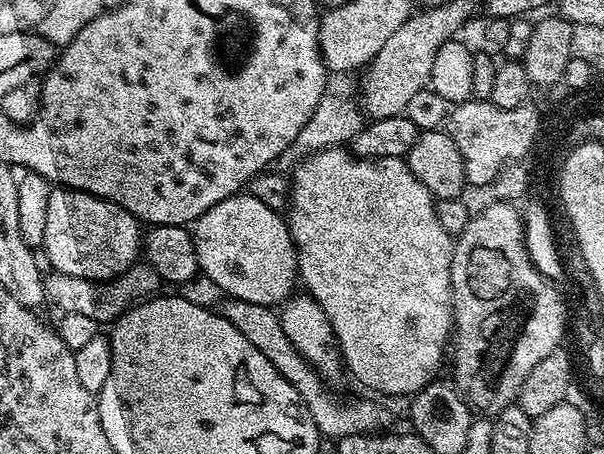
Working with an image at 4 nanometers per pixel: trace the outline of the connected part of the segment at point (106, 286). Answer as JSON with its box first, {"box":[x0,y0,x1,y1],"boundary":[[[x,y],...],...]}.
{"box":[45,262,162,326],"boundary":[[[147,262],[134,263],[119,277],[108,281],[86,280],[84,277],[68,276],[67,273],[53,271],[46,277],[45,290],[49,303],[56,305],[61,313],[81,313],[96,320],[100,326],[112,324],[120,315],[125,314],[134,305],[155,297],[162,288],[162,281],[154,266]]]}

